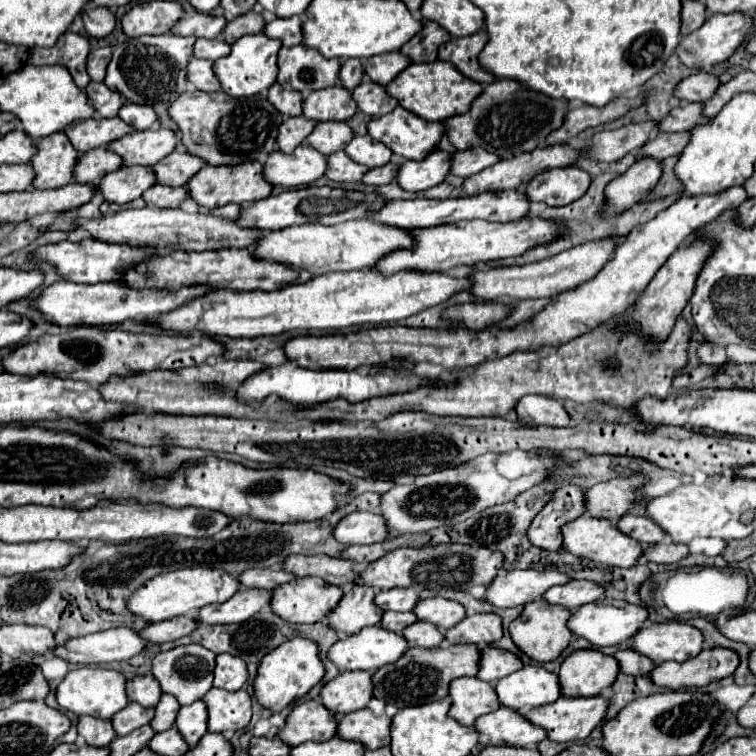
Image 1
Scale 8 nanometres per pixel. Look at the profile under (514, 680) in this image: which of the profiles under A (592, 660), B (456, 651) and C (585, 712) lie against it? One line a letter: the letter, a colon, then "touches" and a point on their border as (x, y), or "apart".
A: touches (559, 683)
B: apart
C: touches (542, 705)

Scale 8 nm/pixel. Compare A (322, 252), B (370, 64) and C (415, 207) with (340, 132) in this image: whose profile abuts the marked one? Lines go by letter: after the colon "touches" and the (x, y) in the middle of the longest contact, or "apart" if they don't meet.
A: apart
B: apart
C: apart

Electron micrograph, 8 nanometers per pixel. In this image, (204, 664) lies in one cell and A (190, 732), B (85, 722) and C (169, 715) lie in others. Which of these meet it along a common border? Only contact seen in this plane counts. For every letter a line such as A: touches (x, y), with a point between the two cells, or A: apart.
A: touches (191, 703)
B: apart
C: touches (174, 696)

